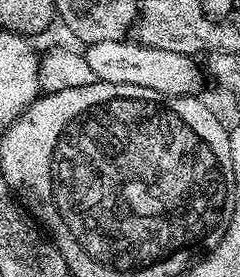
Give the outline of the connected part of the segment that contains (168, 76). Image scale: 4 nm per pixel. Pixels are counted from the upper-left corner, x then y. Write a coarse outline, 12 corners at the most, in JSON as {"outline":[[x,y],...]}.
{"outline":[[131,39],[86,46],[98,80],[195,95],[204,74],[186,53]]}

